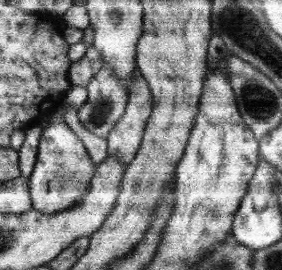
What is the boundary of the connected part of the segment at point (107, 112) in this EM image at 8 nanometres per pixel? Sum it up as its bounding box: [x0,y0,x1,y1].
[76,65,128,139]

